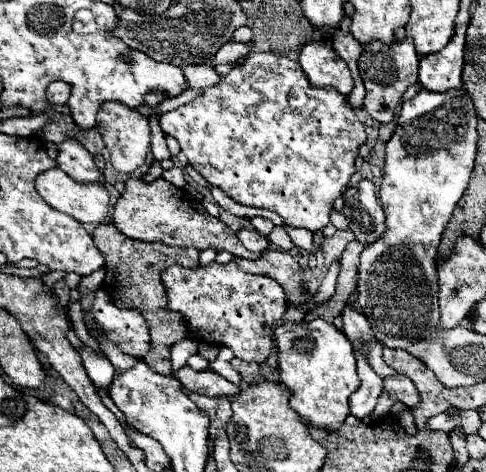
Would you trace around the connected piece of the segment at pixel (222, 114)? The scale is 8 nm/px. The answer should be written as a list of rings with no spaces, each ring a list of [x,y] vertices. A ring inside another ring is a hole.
[[[251,52],[245,56],[241,66],[233,66],[229,74],[221,76],[219,84],[213,88],[203,90],[201,96],[197,96],[195,100],[179,106],[173,112],[167,112],[161,116],[159,120],[161,128],[165,134],[173,136],[179,144],[181,144],[181,152],[187,156],[189,164],[211,184],[221,188],[229,198],[233,198],[237,204],[245,204],[245,206],[257,206],[257,208],[267,208],[277,212],[287,226],[293,228],[307,228],[311,232],[323,230],[329,224],[329,212],[333,208],[335,198],[339,198],[349,182],[349,178],[355,174],[355,158],[359,154],[359,146],[367,142],[365,136],[365,126],[359,122],[359,118],[355,116],[353,108],[347,104],[347,98],[341,92],[335,92],[335,88],[315,88],[309,84],[307,74],[303,72],[303,68],[299,68],[299,62],[287,58],[287,56],[275,56],[275,54],[267,54],[267,52]]]

